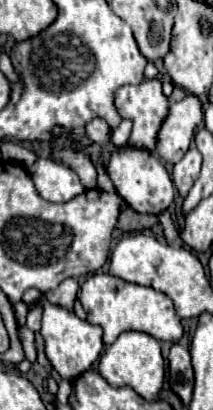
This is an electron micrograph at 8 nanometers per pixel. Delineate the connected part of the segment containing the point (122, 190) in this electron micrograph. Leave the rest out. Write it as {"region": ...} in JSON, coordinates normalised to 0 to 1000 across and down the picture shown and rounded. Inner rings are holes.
{"region":[[[573,359],[545,373],[526,373],[507,393],[507,422],[516,437],[535,441],[535,456],[554,476],[648,520],[695,520],[695,524],[751,524],[770,510],[817,485],[817,446],[798,441],[798,427],[779,407],[751,398],[742,378],[695,373],[676,363],[620,363],[620,359]]]}

